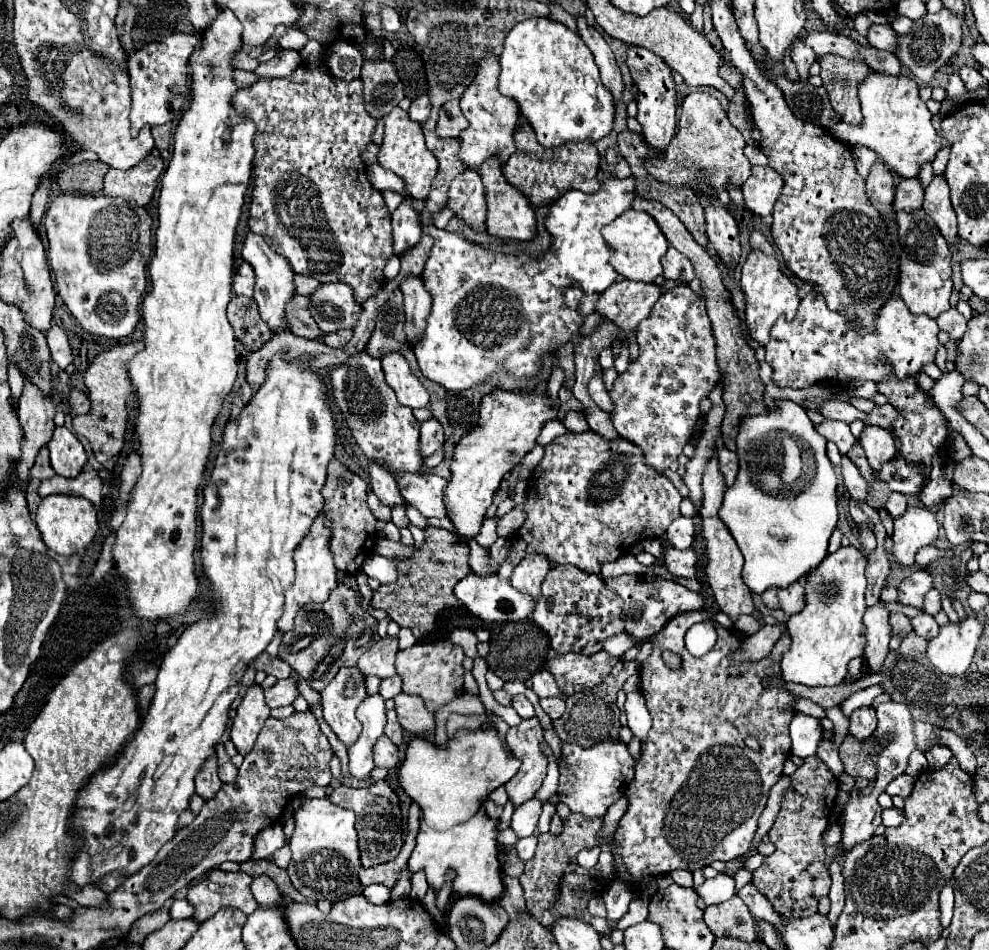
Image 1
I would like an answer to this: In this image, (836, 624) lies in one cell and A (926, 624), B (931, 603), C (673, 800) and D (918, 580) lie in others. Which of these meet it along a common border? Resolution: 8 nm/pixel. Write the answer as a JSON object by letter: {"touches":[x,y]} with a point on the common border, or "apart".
{"A":"apart","B":"apart","C":{"touches":[784,653]},"D":"apart"}

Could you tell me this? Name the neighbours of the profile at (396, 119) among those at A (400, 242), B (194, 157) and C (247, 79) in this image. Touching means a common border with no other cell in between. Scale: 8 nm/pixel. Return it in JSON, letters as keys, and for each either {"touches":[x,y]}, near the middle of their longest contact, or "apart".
{"A":{"touches":[410,196]},"B":"apart","C":"apart"}

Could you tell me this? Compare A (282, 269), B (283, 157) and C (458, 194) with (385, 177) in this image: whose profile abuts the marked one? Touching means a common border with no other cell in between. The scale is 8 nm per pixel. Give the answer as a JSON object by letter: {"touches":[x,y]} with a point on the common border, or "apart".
{"A":"apart","B":{"touches":[370,181]},"C":"apart"}

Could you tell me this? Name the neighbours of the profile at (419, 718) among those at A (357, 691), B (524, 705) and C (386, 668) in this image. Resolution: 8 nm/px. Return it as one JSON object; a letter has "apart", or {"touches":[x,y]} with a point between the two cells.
{"A":"apart","B":"apart","C":"apart"}

